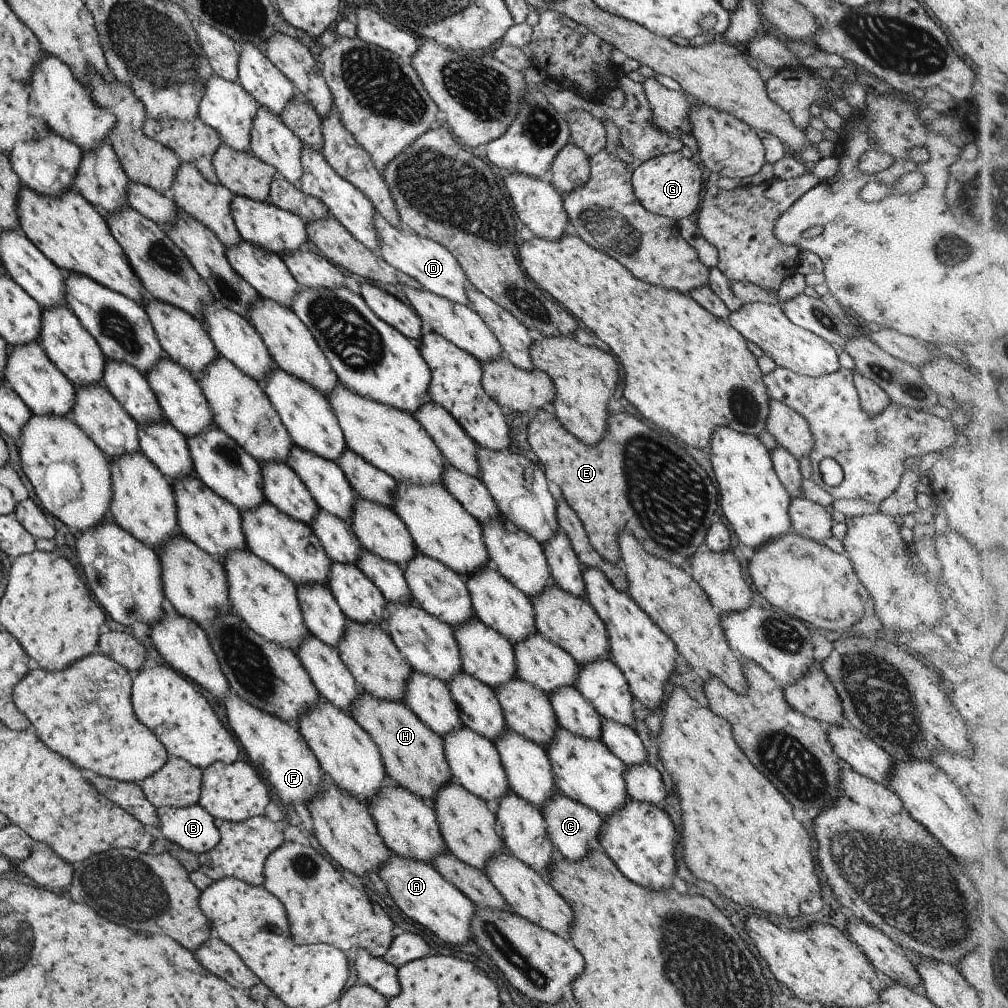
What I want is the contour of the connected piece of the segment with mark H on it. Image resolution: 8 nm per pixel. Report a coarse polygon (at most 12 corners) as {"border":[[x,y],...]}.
{"border":[[359,690],[350,716],[385,776],[430,804],[452,782],[442,738],[403,701]]}

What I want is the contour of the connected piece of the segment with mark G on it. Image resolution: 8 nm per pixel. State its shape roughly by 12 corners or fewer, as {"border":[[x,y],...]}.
{"border":[[673,152],[635,163],[633,196],[676,221],[695,212],[705,172]]}

